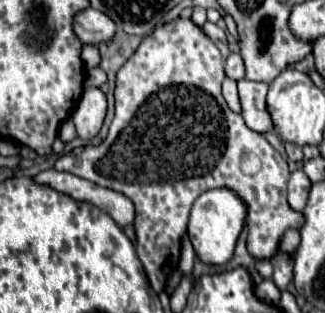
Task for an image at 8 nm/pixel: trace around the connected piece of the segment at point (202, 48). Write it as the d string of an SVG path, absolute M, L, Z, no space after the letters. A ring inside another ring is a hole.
M179 17L169 21L147 35L129 61L119 69L115 87L115 119L109 127L107 139L97 147L73 149L55 163L57 171L69 171L101 187L119 191L135 203L137 255L145 267L151 287L157 293L165 289L167 277L177 269L181 237L187 231L189 209L193 201L207 189L229 187L245 201L249 229L247 249L255 259L271 259L279 249L281 235L289 227L299 229L303 225L303 215L293 211L287 203L287 161L267 143L263 135L251 131L239 113L233 113L227 107L227 101L221 95L223 79L223 57L217 45L197 25L193 25L191 19ZM251 153L259 159L259 169L253 175L245 175L241 163Z

